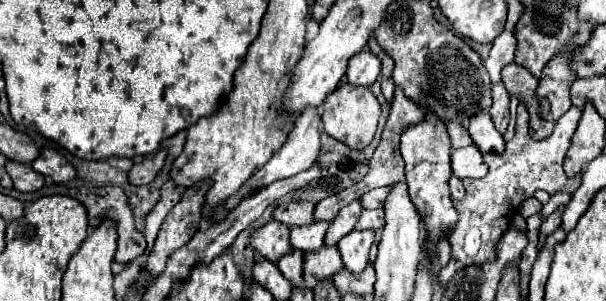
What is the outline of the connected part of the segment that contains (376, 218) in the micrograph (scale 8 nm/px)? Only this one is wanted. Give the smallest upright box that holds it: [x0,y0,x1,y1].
[355,209,383,229]

